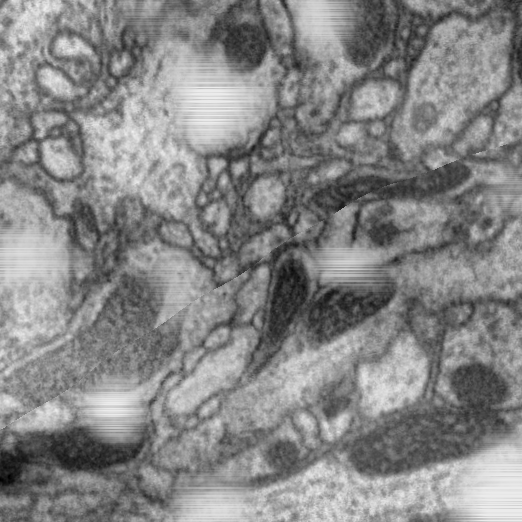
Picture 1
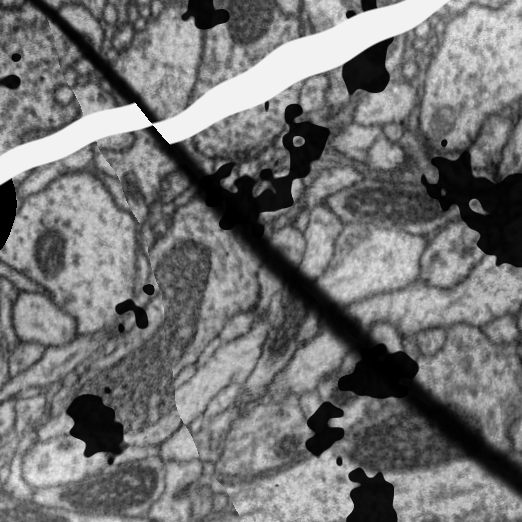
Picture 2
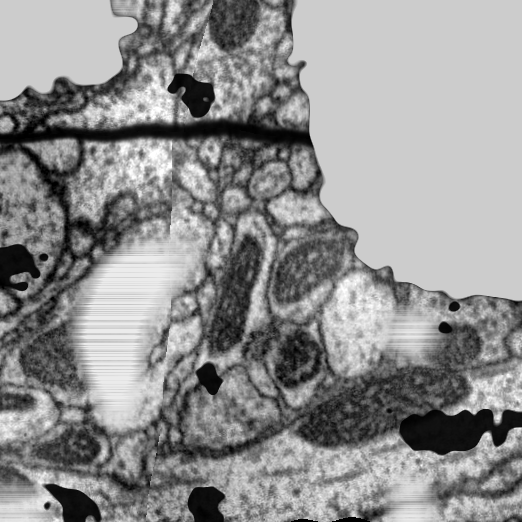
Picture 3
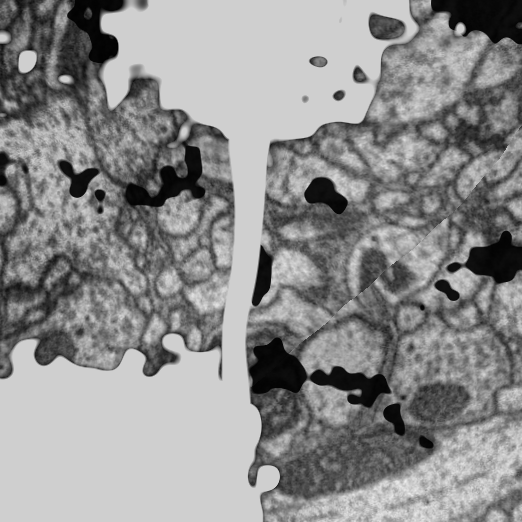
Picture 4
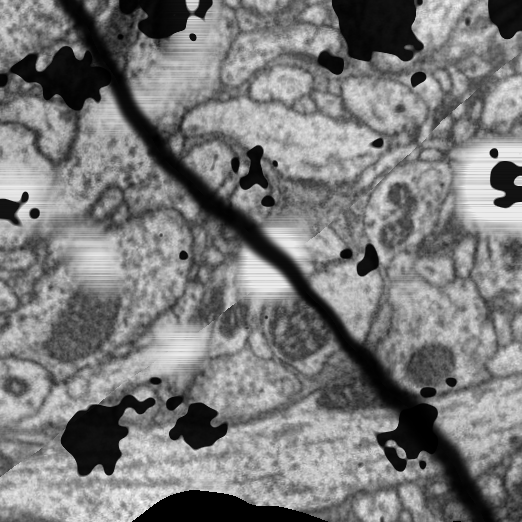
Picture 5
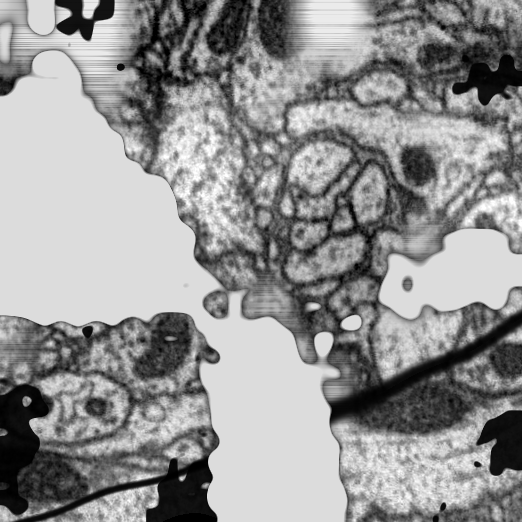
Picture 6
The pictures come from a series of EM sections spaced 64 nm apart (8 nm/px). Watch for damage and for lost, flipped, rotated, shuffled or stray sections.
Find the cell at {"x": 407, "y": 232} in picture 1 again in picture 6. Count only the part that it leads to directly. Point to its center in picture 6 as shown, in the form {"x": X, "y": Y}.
{"x": 341, "y": 254}

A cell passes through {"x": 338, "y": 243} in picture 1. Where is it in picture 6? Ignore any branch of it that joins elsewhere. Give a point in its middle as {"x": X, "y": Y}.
{"x": 369, "y": 195}

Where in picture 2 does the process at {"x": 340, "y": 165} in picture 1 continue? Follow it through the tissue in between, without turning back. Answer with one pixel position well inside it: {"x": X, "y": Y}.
{"x": 327, "y": 183}

